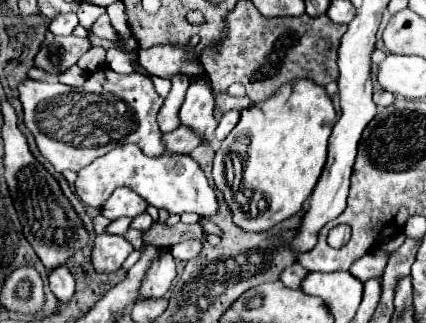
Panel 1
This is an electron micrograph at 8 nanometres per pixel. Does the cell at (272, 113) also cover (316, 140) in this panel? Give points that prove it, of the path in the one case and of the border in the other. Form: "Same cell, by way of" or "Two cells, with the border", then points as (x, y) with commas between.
Same cell, by way of (301, 129)

